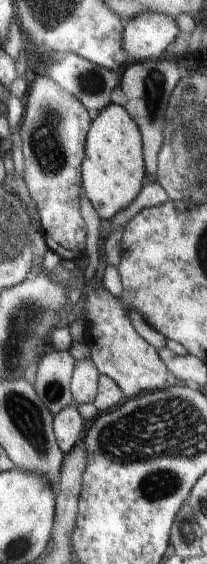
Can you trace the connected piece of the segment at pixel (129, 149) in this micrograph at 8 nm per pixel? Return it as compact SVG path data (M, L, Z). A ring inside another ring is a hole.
M119 104L108 105L94 120L88 137L88 157L84 161L84 188L103 222L115 219L129 209L147 184L144 135L129 110Z

